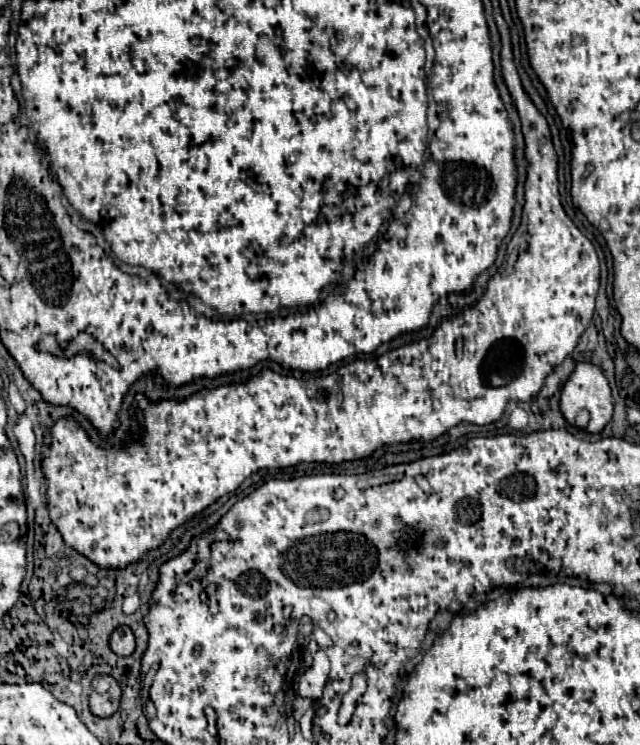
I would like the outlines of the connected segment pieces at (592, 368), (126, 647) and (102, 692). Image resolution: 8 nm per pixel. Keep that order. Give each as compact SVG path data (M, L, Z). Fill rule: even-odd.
M586 361L576 363L570 379L562 387L560 399L560 411L568 423L574 423L580 409L588 409L590 413L588 433L600 433L612 419L614 411L612 389L604 371L598 365Z
M126 625L116 627L114 633L110 635L110 647L112 647L112 651L114 651L116 655L120 655L120 657L130 655L130 653L134 651L134 647L136 647L136 645L134 645L134 635L132 635L130 627L126 627Z
M98 675L92 681L92 693L90 693L90 711L96 717L110 717L118 711L122 689L118 681L110 675Z

